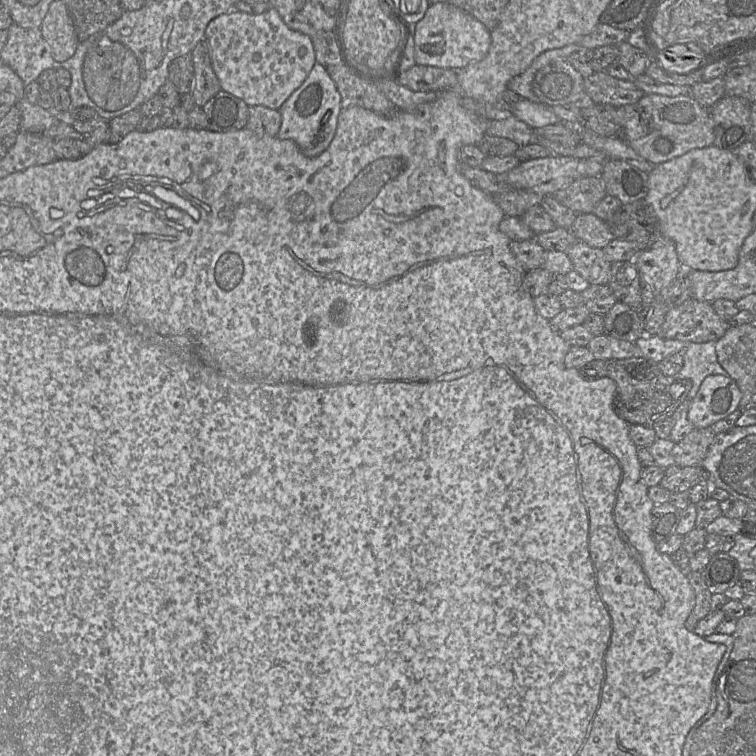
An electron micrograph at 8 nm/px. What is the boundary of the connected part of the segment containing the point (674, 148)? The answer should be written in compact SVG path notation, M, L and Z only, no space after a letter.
M689 94L669 97L644 95L638 102L617 108L622 138L649 162L658 165L695 148L714 145L715 126L710 109Z

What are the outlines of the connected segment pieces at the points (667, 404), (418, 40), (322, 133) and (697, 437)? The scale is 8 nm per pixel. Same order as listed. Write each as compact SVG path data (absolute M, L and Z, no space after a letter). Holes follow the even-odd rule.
M642 356L621 359L594 359L576 369L586 381L595 381L603 377L612 379L617 385L614 397L614 409L617 415L629 425L640 425L645 428L653 428L659 422L672 419L691 389L691 381L664 375L656 362ZM675 380L681 383L683 393L676 401L673 401L670 387Z
M445 2L430 4L425 15L413 27L416 64L460 69L481 60L490 46L490 30L467 11Z
M316 62L302 85L292 92L278 110L282 122L276 137L292 140L305 156L313 158L322 154L333 140L342 110L341 95L327 68Z
M694 428L682 441L675 443L672 449L674 465L700 465L715 436L711 428Z

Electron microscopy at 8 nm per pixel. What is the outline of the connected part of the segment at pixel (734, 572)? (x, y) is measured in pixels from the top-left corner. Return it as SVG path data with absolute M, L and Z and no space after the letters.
M724 551L712 555L701 573L712 595L723 594L728 588L740 583L738 562Z

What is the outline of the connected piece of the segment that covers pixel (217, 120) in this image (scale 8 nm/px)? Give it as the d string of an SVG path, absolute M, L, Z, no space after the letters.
M220 90L202 107L207 117L207 129L227 132L245 128L249 106L232 94Z

